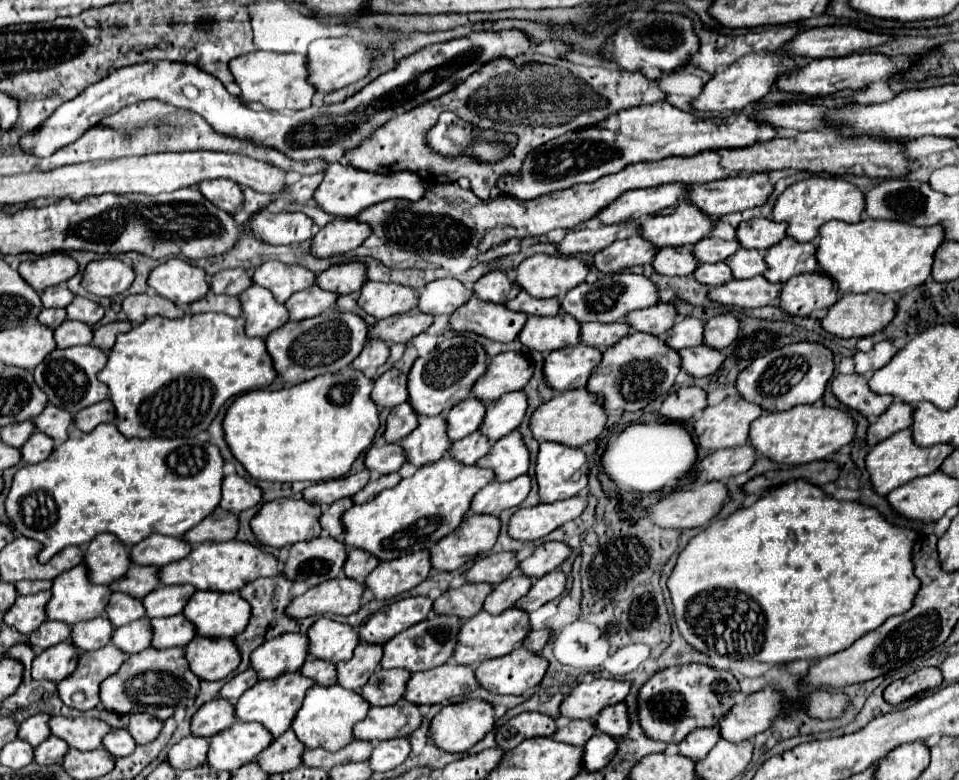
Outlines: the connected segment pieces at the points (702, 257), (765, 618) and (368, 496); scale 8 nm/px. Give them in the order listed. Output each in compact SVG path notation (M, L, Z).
M705 238L693 246L693 254L697 256L699 262L719 262L719 260L727 260L731 254L735 254L739 250L739 246L741 244L737 240Z
M791 480L783 486L777 486L763 494L755 504L749 508L739 508L729 518L713 520L701 534L693 536L685 550L679 554L675 570L667 582L671 590L671 600L675 606L675 620L679 626L681 636L697 650L703 652L709 658L729 658L729 660L759 660L765 664L785 664L799 658L825 658L835 652L841 652L849 648L855 640L865 636L867 632L879 628L887 618L907 612L913 606L913 600L921 588L921 580L913 574L913 544L917 540L917 532L911 528L895 526L889 520L881 516L877 508L859 504L859 502L847 502L837 500L829 496L823 488L809 484L805 480Z
M399 472L381 474L381 476L373 478L361 492L357 492L357 494L353 496L353 502L355 502L355 504L365 504L365 502L373 500L381 490L387 490L387 488L393 488L395 484L399 484L399 480L401 480Z

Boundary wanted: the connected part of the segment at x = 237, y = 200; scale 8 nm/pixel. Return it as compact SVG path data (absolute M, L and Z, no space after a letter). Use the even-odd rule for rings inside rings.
M205 180L199 184L201 194L217 208L237 214L243 208L243 188L233 180Z

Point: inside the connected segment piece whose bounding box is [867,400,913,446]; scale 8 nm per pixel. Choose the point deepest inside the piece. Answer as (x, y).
(898, 416)

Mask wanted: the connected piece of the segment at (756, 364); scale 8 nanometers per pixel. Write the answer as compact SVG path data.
M799 342L753 360L753 364L749 364L749 368L739 374L737 390L745 400L763 406L769 412L783 412L797 404L815 404L821 400L831 374L833 352L823 344Z

